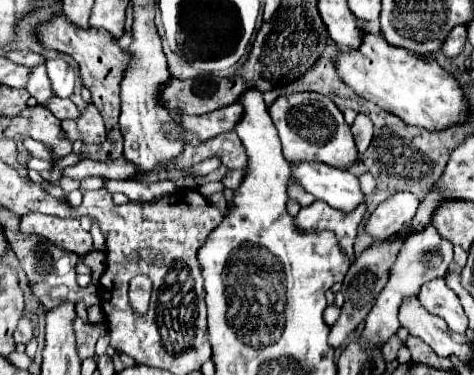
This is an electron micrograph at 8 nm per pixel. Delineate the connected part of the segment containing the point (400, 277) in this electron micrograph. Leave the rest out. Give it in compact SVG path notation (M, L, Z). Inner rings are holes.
M428 225L428 229L424 229L424 233L416 233L416 237L408 237L404 241L400 253L398 253L398 259L394 261L394 265L390 269L386 287L382 289L380 297L376 299L376 305L372 307L368 317L364 319L364 331L360 335L360 347L362 349L364 349L364 345L370 345L372 349L382 347L400 327L398 311L400 311L400 305L404 303L404 299L408 299L412 295L418 295L420 287L424 283L428 283L436 277L442 277L446 273L450 261L452 261L452 243L440 239L438 233L436 233L436 227ZM430 251L438 251L438 255L428 259Z

